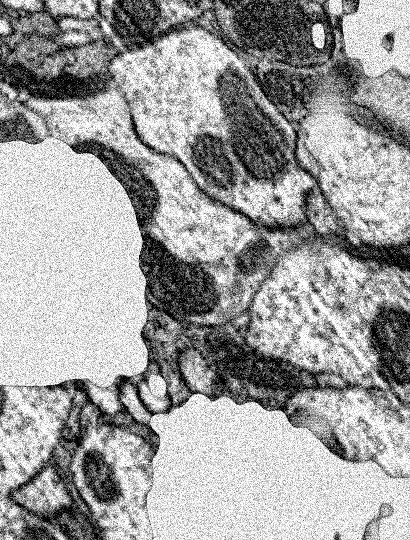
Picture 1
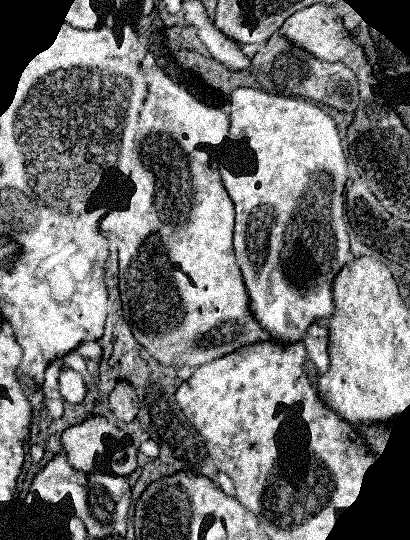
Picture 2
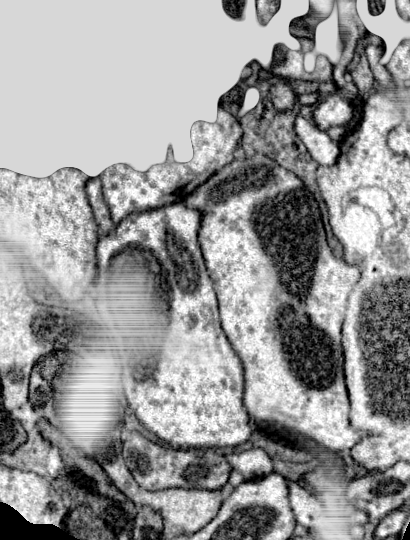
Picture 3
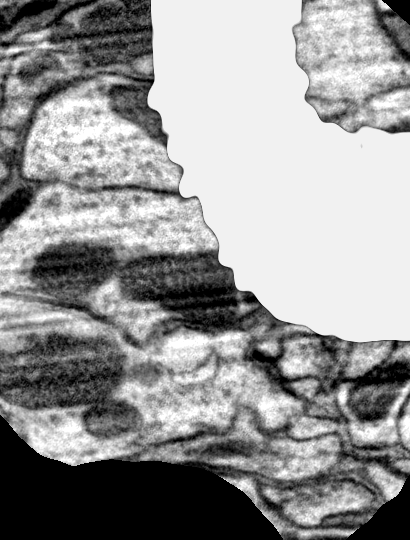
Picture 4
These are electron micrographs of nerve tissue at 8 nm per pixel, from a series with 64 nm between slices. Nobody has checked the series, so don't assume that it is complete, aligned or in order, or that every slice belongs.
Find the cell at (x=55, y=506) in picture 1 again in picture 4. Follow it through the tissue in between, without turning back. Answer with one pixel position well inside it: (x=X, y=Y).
(x=311, y=506)

